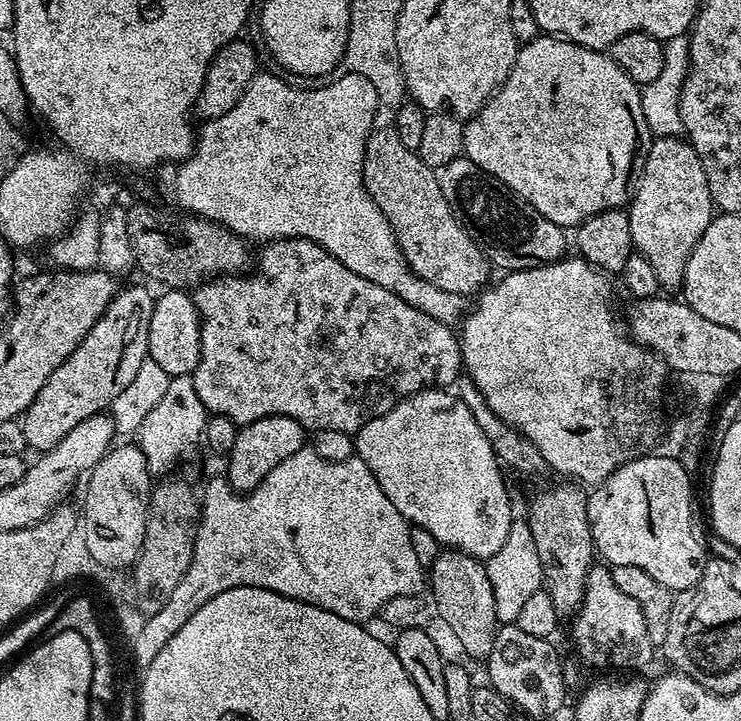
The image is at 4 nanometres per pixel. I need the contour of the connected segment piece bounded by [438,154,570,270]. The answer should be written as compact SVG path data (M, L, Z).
M461 154L446 165L438 179L442 194L448 201L454 201L455 207L462 213L472 239L488 257L489 265L496 267L497 264L504 268L500 270L537 268L539 264L552 264L569 255L570 240L564 237L567 236L565 229L550 222L550 218L538 214L530 202L513 194L486 170L474 166L474 162L470 162L467 156Z

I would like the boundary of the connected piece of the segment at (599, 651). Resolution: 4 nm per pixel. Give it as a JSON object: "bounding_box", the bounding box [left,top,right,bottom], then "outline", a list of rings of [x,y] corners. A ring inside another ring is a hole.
{"bounding_box":[571,571,654,668],"outline":[[[589,571],[584,601],[580,603],[578,615],[571,621],[572,644],[577,654],[596,668],[646,667],[652,660],[654,646],[650,634],[646,634],[646,618],[638,602],[623,592],[609,573],[607,576],[596,571]]]}

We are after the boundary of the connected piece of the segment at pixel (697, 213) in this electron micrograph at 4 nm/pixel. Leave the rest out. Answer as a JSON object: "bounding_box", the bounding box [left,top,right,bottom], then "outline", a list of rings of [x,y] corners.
{"bounding_box":[626,135,714,289],"outline":[[[679,135],[657,136],[649,143],[644,169],[626,211],[632,247],[650,262],[661,289],[676,288],[679,284],[681,287],[692,251],[714,218],[706,170],[702,170],[702,162],[687,139]]]}

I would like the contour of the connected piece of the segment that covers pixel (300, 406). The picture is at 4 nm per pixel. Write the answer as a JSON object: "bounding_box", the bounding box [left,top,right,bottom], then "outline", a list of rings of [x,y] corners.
{"bounding_box":[191,240,462,434],"outline":[[[273,240],[261,248],[264,249],[260,252],[260,272],[264,276],[217,275],[215,278],[204,280],[195,289],[194,299],[200,315],[200,357],[191,378],[194,382],[194,394],[198,394],[205,413],[230,418],[237,426],[258,422],[258,418],[285,416],[294,418],[294,422],[298,422],[306,430],[312,431],[313,428],[316,432],[355,434],[363,424],[370,422],[375,416],[385,416],[399,400],[413,396],[416,392],[423,392],[426,388],[447,389],[452,386],[448,384],[454,383],[462,376],[460,337],[443,320],[430,318],[430,314],[422,314],[422,310],[410,306],[410,302],[400,298],[386,286],[378,286],[378,282],[370,282],[370,278],[362,278],[362,274],[346,270],[346,266],[342,266],[338,258],[334,258],[321,244],[315,244],[313,240]]]}

